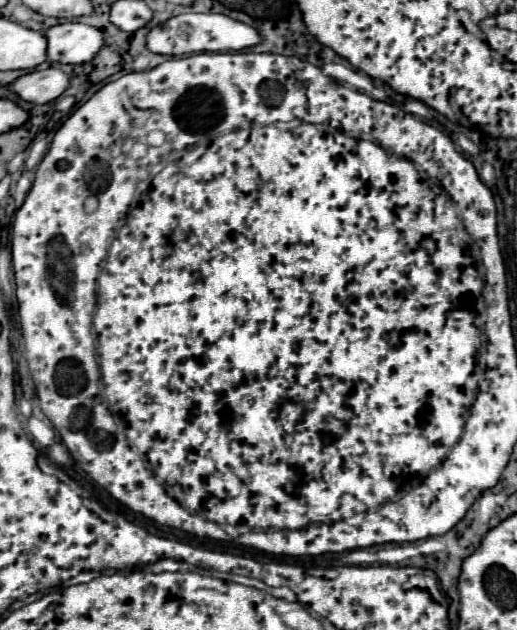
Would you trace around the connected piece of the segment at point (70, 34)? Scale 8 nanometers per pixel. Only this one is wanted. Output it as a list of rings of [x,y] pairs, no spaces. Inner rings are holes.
[[[83,23],[53,25],[45,31],[47,59],[55,63],[85,63],[101,49],[101,31]]]

